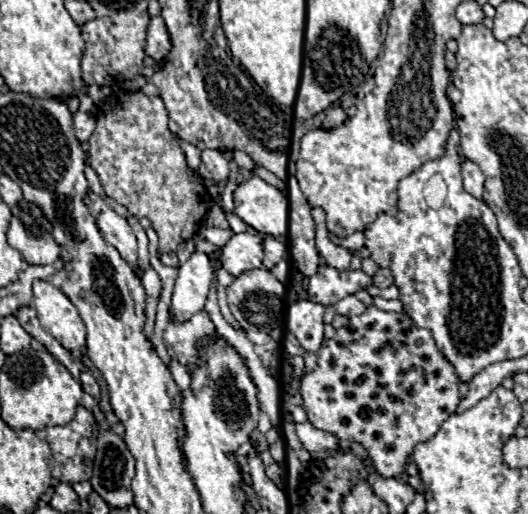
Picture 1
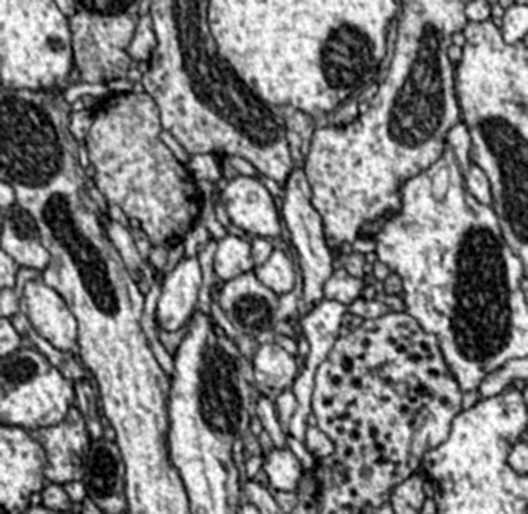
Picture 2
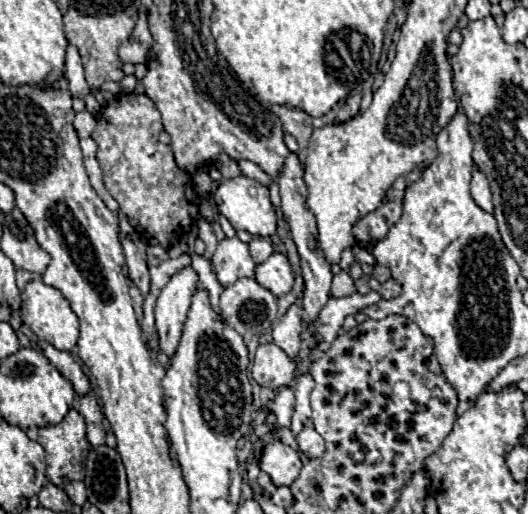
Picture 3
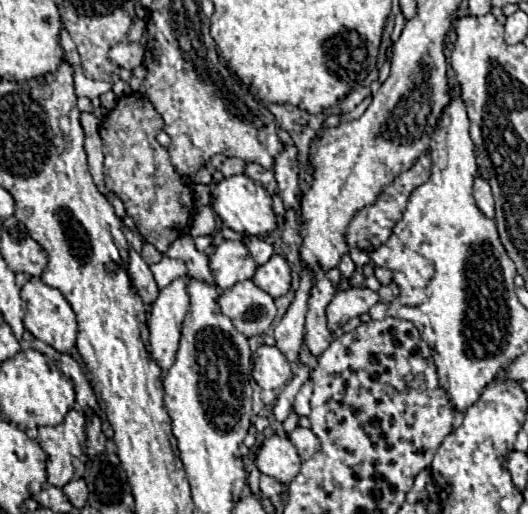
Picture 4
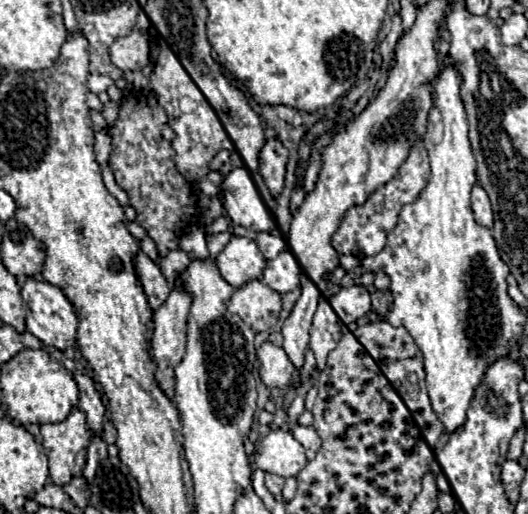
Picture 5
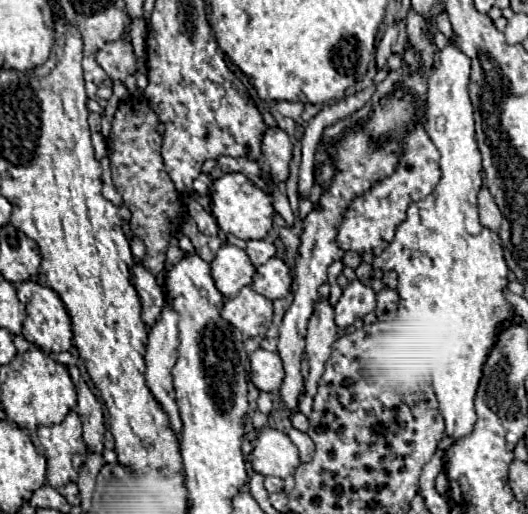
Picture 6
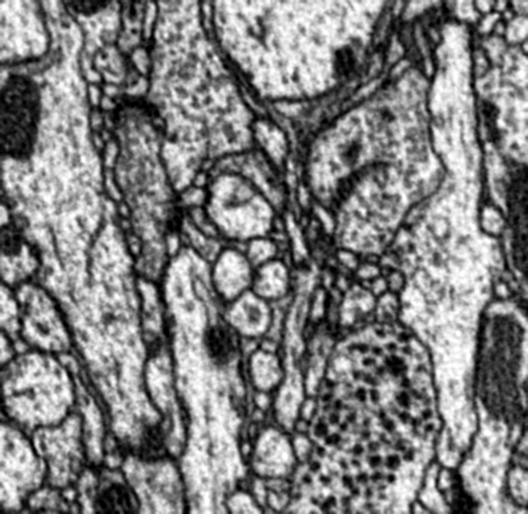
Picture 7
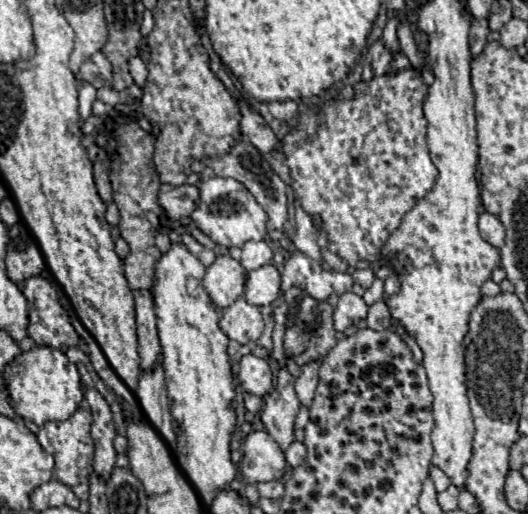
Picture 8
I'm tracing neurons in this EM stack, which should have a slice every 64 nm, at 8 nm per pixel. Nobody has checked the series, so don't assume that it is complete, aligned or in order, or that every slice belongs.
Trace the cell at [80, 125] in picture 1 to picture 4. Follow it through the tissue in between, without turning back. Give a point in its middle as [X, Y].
[90, 123]

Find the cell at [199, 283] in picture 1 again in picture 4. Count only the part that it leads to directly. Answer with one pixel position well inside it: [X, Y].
[173, 304]

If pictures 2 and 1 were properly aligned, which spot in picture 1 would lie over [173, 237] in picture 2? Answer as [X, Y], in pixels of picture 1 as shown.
[180, 237]

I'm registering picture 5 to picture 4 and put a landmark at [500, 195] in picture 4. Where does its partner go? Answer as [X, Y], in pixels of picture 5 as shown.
[496, 198]

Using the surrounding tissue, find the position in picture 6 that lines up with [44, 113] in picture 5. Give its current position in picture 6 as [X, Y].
[40, 116]

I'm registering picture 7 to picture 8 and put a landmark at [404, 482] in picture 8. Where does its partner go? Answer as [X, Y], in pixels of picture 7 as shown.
[408, 480]

